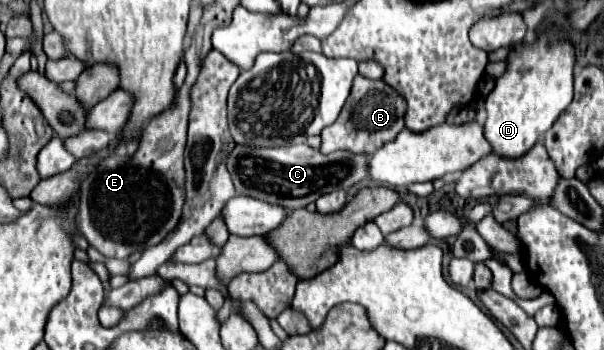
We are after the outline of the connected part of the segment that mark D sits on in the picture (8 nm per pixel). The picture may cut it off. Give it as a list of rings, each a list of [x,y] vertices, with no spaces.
[[[549,29],[533,45],[521,43],[509,53],[509,67],[485,99],[485,137],[495,155],[503,159],[523,157],[573,101],[573,47],[559,41],[561,31]]]

